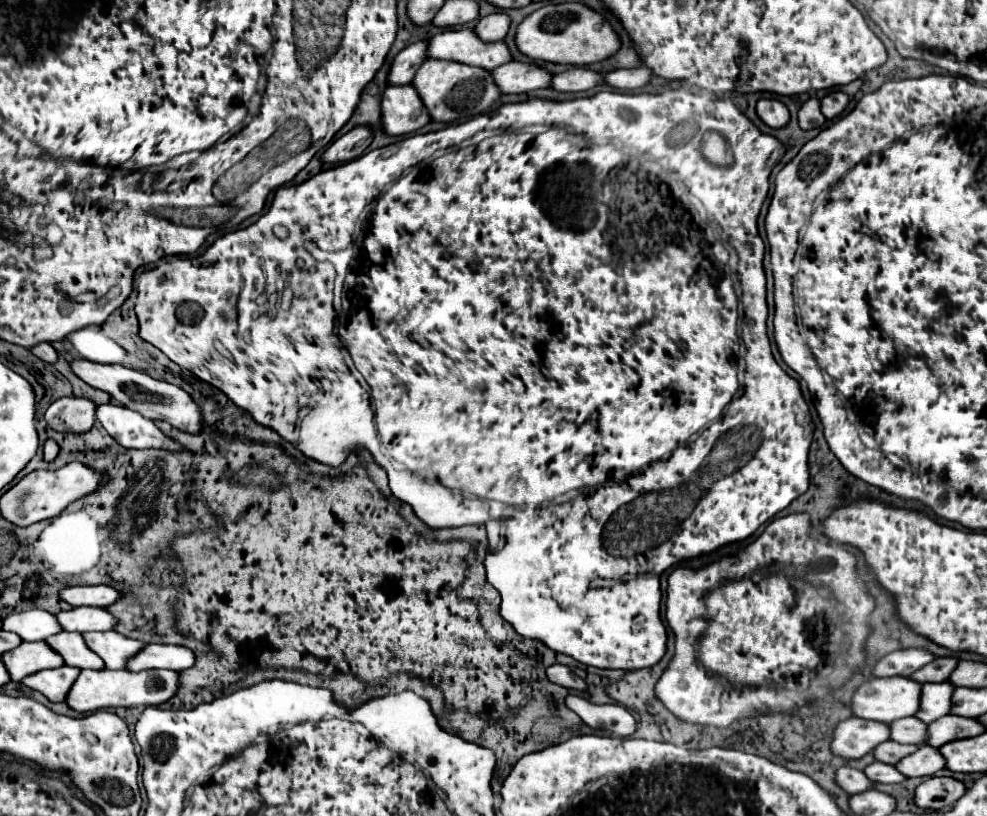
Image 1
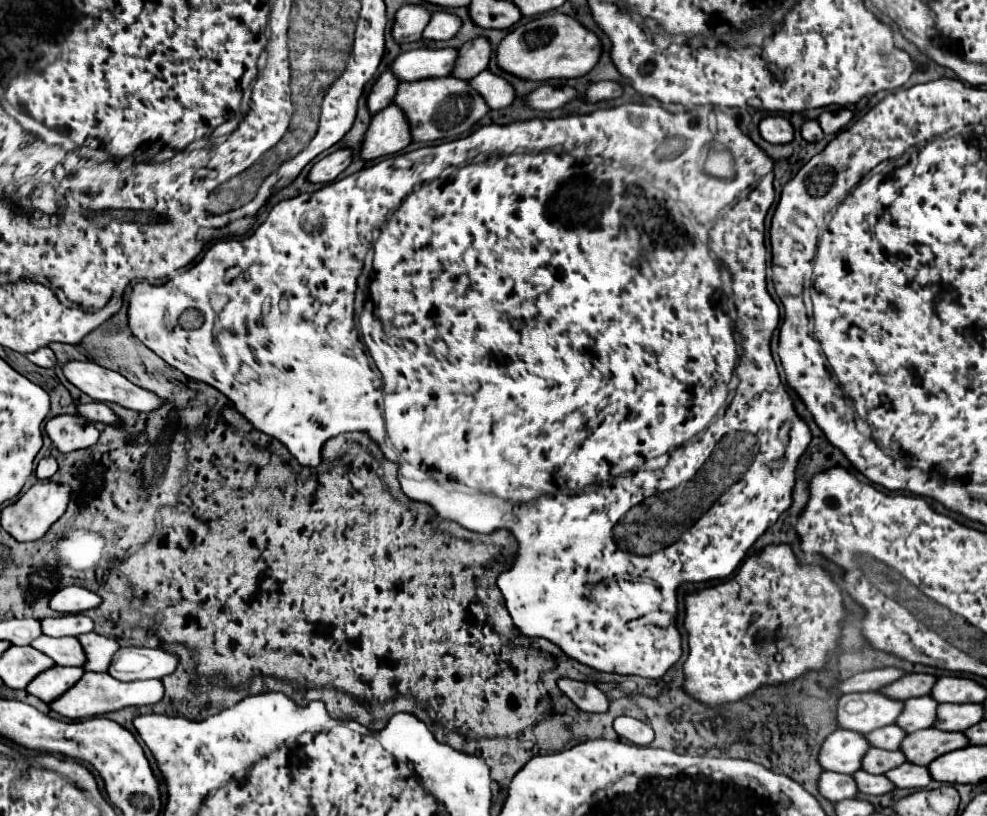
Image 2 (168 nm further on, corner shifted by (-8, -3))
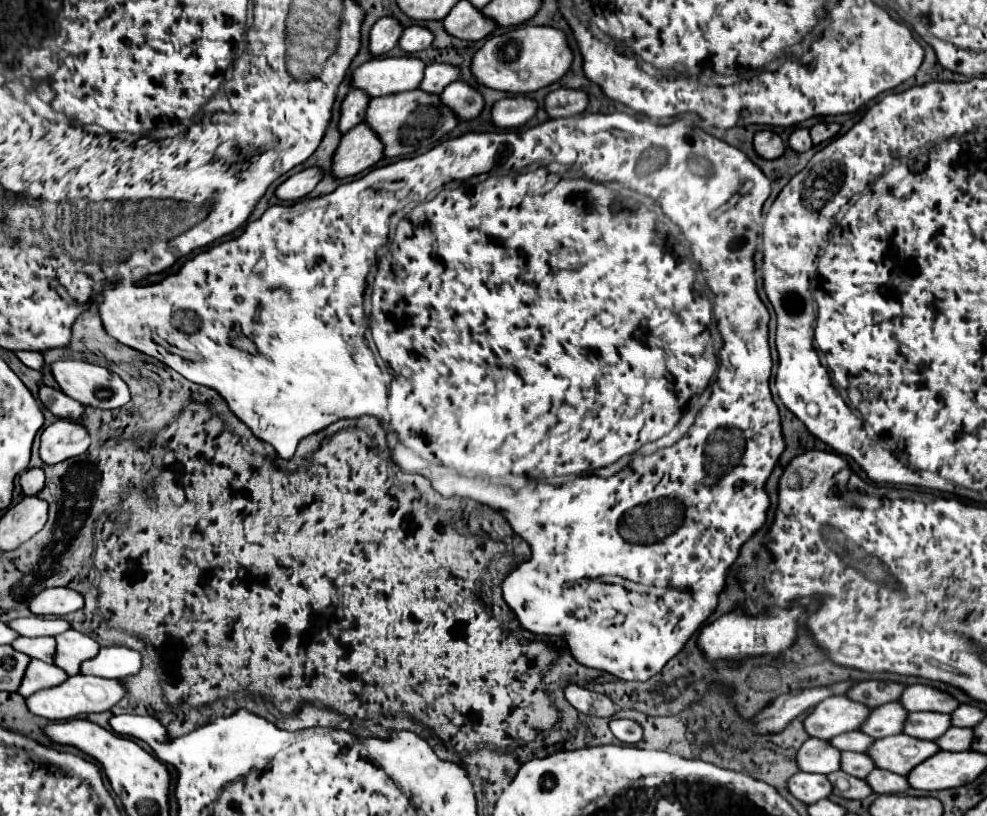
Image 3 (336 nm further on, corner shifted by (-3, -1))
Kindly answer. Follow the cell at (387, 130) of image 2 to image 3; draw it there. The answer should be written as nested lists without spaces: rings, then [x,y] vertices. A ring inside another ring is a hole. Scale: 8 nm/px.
[[[364,124],[354,126],[340,138],[332,158],[332,176],[348,178],[372,168],[382,158],[380,138]]]

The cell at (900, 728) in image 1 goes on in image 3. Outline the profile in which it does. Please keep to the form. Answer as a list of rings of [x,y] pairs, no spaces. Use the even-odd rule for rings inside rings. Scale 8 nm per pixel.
[[[854,730],[854,732],[846,732],[846,734],[838,734],[838,738],[832,738],[830,740],[830,746],[838,748],[838,750],[852,750],[852,752],[866,752],[868,746],[872,744],[874,740],[866,734],[862,734],[860,730]]]

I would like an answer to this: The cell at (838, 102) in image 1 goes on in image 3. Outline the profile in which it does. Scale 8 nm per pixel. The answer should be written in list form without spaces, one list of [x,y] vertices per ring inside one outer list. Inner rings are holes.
[[[820,122],[820,124],[814,124],[810,128],[810,138],[812,138],[812,144],[818,146],[826,140],[832,140],[836,134],[838,134],[840,126],[838,124],[826,124],[826,122]]]

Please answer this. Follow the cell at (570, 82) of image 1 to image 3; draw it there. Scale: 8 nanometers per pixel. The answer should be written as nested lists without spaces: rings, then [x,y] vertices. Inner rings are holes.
[[[508,96],[492,106],[490,122],[496,128],[508,130],[524,126],[536,114],[536,102],[526,96]]]

